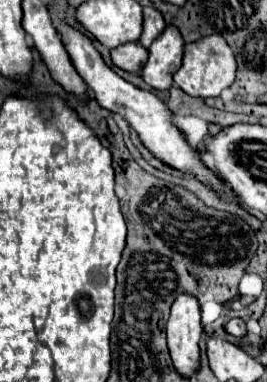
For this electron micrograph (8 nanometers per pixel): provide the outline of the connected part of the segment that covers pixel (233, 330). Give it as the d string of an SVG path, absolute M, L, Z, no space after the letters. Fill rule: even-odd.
M231 317L231 319L227 319L227 323L225 323L225 331L227 331L229 335L243 337L243 335L247 333L247 329L245 329L245 321L239 319L239 317Z

